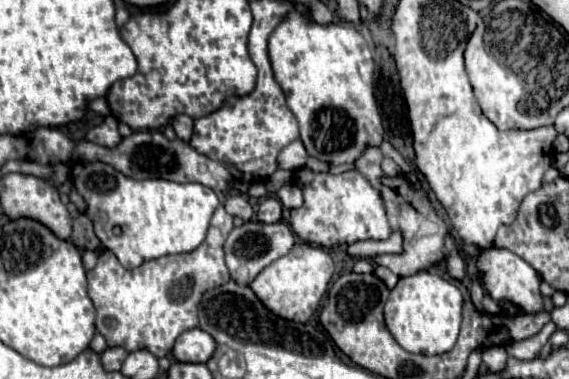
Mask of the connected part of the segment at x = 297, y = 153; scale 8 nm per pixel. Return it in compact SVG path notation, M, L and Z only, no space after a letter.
M295 140L289 146L285 146L285 150L281 150L281 154L277 156L279 168L289 170L289 172L295 172L301 166L305 166L305 160L307 160L307 152L301 140Z

